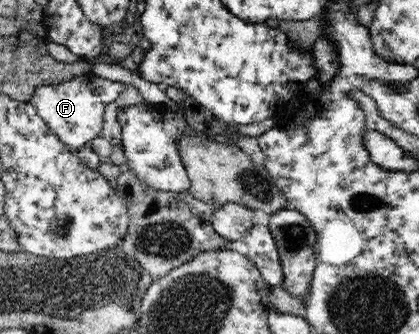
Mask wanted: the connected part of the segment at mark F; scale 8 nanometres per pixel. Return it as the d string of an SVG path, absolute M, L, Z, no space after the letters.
M91 71L57 85L51 83L38 87L30 102L52 132L76 154L83 145L101 136L105 107L121 95L123 85L124 83L97 76Z

